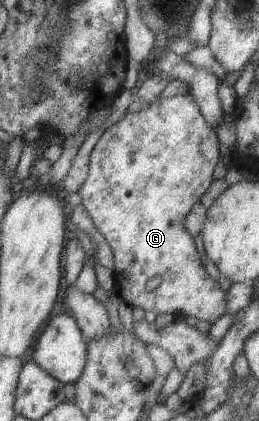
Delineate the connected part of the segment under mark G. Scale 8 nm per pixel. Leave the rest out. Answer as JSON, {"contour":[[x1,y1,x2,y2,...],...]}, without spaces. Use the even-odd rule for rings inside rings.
{"contour":[[187,93,178,96,171,96,165,100,146,102,143,104,139,112,125,112,113,126,105,128,103,134,97,142,93,149,91,150,91,155,89,156,89,162,87,168,87,176,83,181,83,184,79,186,77,192,81,196,80,205,85,208,85,212,89,218,91,218,93,226,99,230,99,233,105,238,105,242,110,247,111,253,113,254,114,266,112,269,113,276,113,287,114,294,119,296,124,303,129,307,140,307,143,311,152,311,154,314,167,313,174,317,179,315,192,316,197,320,209,322,211,324,215,323,221,316,227,313,227,302,225,302,225,292,221,290,218,286,216,279,211,278,207,275,204,270,204,266,201,264,199,257,197,255,197,250,194,246,194,240,189,236,189,232,183,227,183,222,185,222,185,216,187,216,191,207,199,202,201,196,207,190,209,185,213,182,213,171,218,162,219,158,219,144,217,140,217,135,215,130,207,124,207,120,201,116,201,112,195,103,195,100],[154,276,159,276,161,282,157,288,150,291,145,291,144,287,150,278]]}

